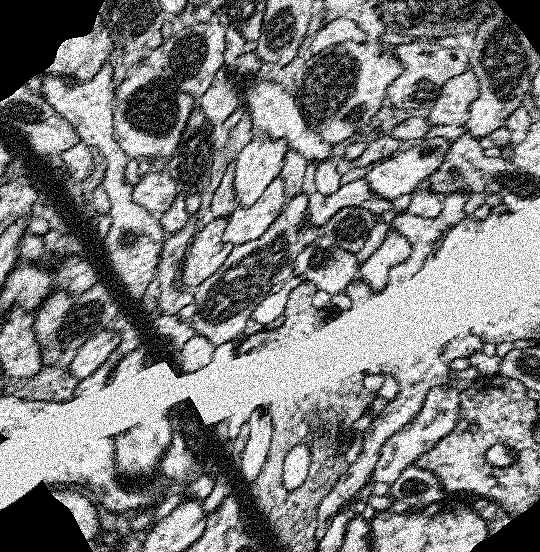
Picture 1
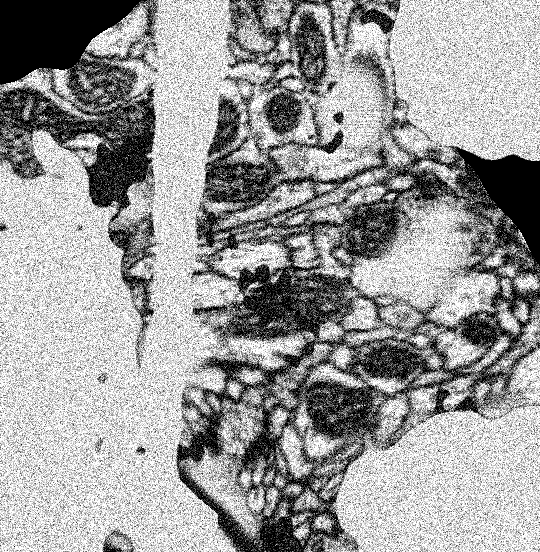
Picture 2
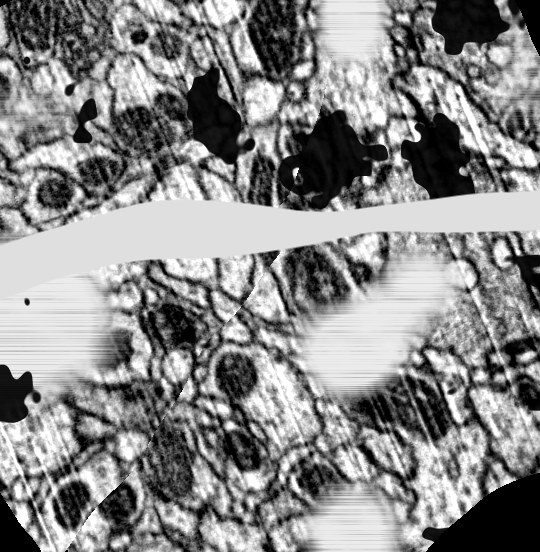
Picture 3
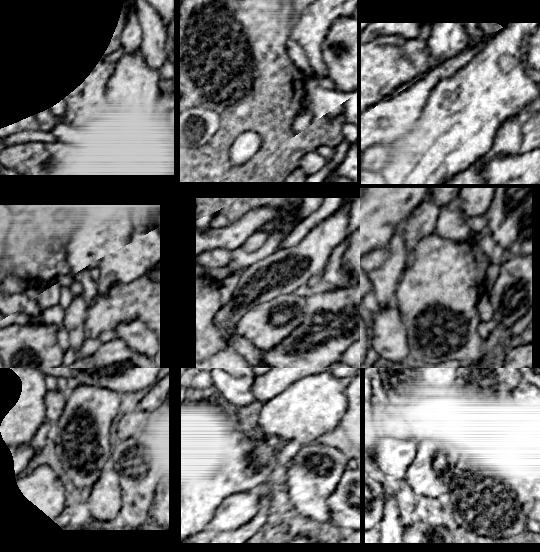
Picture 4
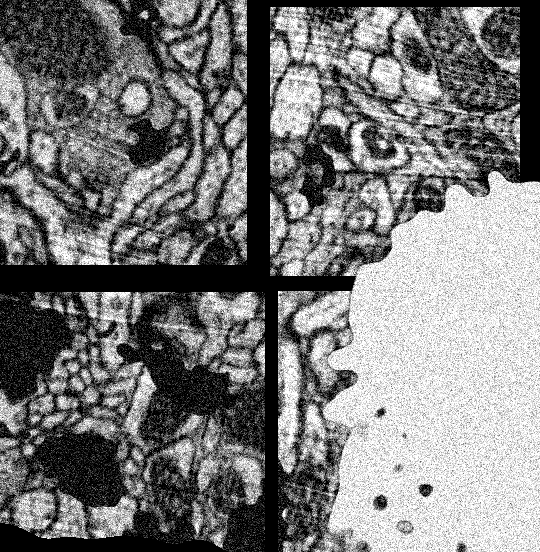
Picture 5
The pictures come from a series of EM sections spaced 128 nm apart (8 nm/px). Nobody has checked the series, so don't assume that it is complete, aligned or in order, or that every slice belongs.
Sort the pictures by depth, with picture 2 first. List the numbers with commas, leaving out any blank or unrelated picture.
2, 1, 3, 4, 5

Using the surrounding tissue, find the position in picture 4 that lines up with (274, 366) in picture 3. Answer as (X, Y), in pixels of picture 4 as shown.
(409, 300)

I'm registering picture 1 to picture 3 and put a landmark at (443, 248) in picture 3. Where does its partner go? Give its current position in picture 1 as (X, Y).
(311, 440)

